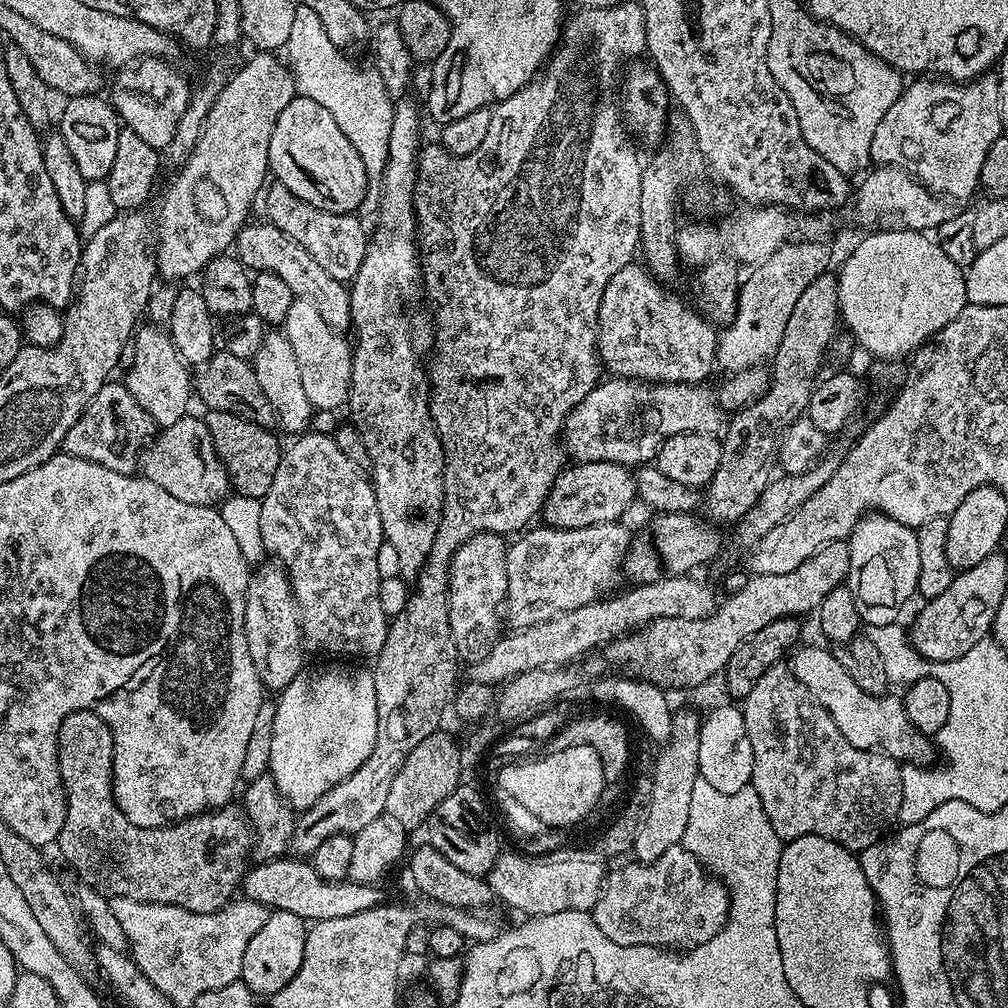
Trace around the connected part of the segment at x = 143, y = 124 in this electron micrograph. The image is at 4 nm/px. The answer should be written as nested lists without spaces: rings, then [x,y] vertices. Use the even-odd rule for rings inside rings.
[[[143,56],[141,60],[135,61],[117,71],[112,80],[112,96],[110,103],[116,110],[123,127],[134,130],[138,138],[143,138],[150,146],[163,150],[170,138],[174,138],[174,130],[178,130],[178,121],[186,110],[190,99],[190,83],[176,68],[168,65],[169,61],[162,56]]]

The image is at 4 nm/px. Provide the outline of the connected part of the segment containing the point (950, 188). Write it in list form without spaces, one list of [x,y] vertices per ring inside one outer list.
[[[985,74],[971,82],[953,82],[947,78],[913,80],[916,81],[905,87],[894,106],[886,110],[882,122],[878,122],[878,130],[874,130],[874,142],[870,144],[871,163],[876,166],[917,164],[920,167],[919,179],[925,185],[931,186],[937,193],[945,192],[940,193],[945,197],[957,196],[964,200],[978,192],[982,162],[986,162],[986,153],[1002,134],[1000,77],[996,74]]]

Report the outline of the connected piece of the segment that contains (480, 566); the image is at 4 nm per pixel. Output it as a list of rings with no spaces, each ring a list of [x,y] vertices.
[[[480,532],[474,538],[467,540],[460,549],[454,554],[454,558],[450,562],[450,574],[448,575],[448,609],[450,610],[450,634],[454,638],[454,646],[456,647],[456,655],[461,661],[465,660],[465,665],[471,666],[482,662],[482,658],[486,658],[486,654],[490,654],[490,650],[494,647],[497,640],[502,635],[502,629],[500,629],[500,620],[502,624],[502,616],[496,611],[501,611],[502,605],[508,598],[508,583],[506,582],[506,558],[508,557],[508,544],[505,537],[498,532]]]

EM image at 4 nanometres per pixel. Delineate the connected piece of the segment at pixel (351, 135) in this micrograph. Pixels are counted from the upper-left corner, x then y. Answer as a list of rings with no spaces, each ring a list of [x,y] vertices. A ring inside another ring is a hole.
[[[296,5],[290,35],[284,54],[295,79],[296,93],[318,102],[334,115],[351,145],[358,150],[370,178],[381,177],[389,154],[393,99],[382,84],[373,67],[356,66],[331,42],[318,14],[308,6]],[[287,54],[287,55],[286,55]]]

